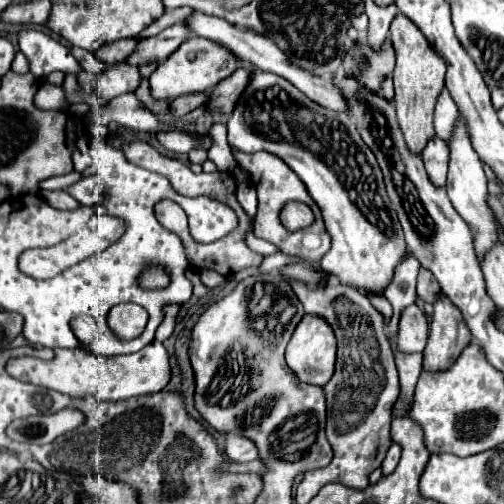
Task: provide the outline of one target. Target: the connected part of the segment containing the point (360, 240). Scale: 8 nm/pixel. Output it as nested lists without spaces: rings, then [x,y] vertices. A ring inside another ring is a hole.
[[[254,70],[246,90],[236,102],[234,114],[228,118],[228,144],[242,152],[270,152],[280,156],[304,182],[308,194],[318,204],[324,220],[324,228],[332,240],[330,250],[322,258],[322,270],[336,276],[340,284],[352,286],[362,294],[382,294],[384,288],[394,278],[394,268],[408,256],[408,246],[404,242],[402,226],[398,222],[396,210],[386,194],[386,186],[382,180],[382,170],[372,154],[372,150],[360,138],[356,124],[346,114],[332,114],[332,110],[324,110],[316,106],[310,98],[300,94],[296,86],[288,80]]]

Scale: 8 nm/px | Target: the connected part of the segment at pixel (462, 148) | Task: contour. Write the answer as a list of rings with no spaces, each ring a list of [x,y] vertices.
[[[462,116],[456,118],[452,136],[448,140],[450,146],[450,156],[448,156],[448,198],[454,204],[454,208],[462,214],[462,218],[468,222],[468,226],[474,230],[474,248],[476,254],[480,256],[484,248],[494,246],[498,242],[498,226],[494,220],[492,210],[486,204],[486,176],[482,170],[482,162],[478,158],[478,154],[474,152],[472,144],[470,144],[470,136],[466,132],[466,122]]]

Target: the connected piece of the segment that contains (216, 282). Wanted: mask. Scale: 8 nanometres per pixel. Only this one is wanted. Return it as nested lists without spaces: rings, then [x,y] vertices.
[[[200,270],[200,280],[206,288],[216,288],[216,286],[222,286],[226,282],[224,276],[218,276],[216,272],[212,270]]]

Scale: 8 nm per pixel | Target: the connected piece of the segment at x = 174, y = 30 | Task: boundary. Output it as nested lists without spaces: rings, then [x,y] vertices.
[[[176,22],[174,26],[162,30],[158,36],[152,36],[148,40],[138,42],[136,50],[124,62],[130,66],[164,62],[188,36],[190,36],[188,26],[184,26],[182,22]]]

